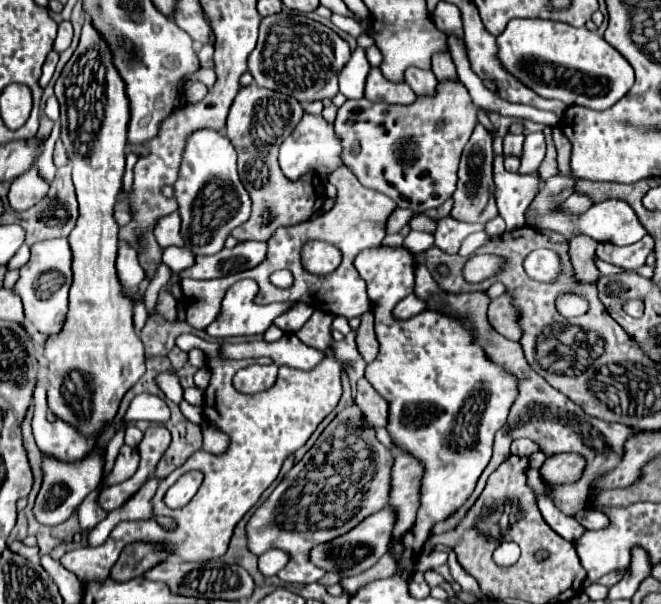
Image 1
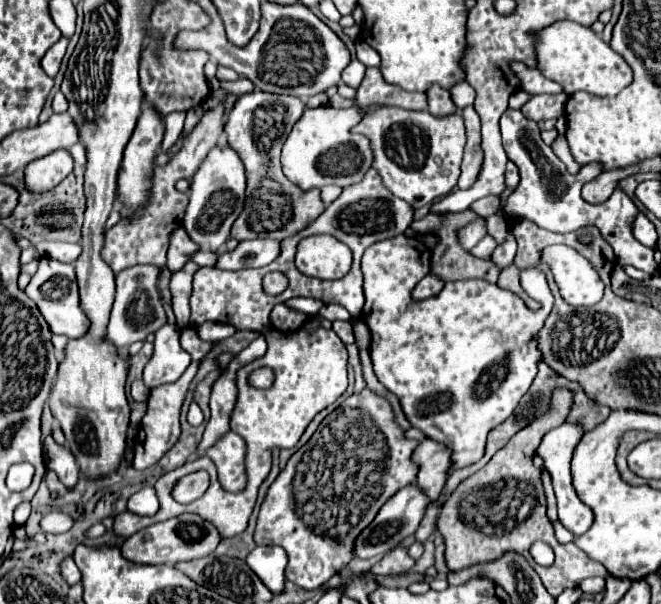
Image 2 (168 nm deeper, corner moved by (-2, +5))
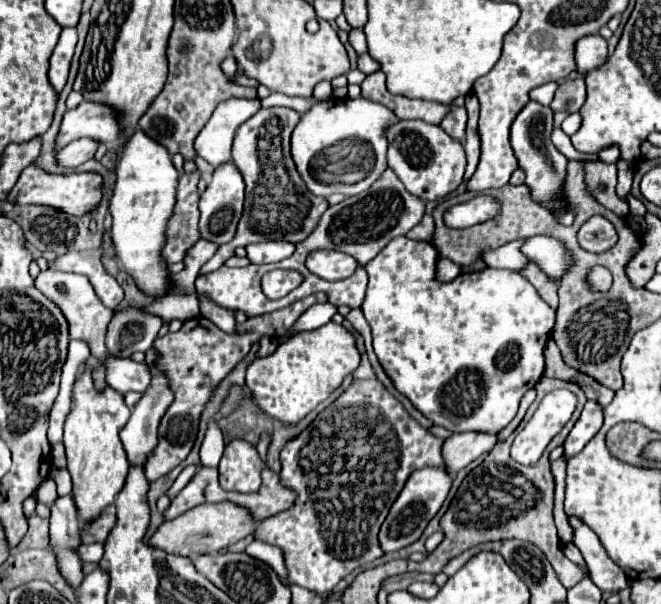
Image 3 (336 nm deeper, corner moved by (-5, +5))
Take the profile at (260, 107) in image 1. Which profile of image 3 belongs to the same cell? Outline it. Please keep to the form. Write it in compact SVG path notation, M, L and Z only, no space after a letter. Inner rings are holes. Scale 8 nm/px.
M270 107L260 109L248 121L244 121L234 135L232 159L240 169L246 183L246 201L244 213L238 223L236 237L220 245L216 255L200 269L200 275L216 271L228 257L234 255L236 247L246 247L256 241L290 241L298 243L302 239L282 239L282 237L308 237L312 229L318 225L322 213L328 209L328 201L324 197L312 195L304 181L298 177L294 169L294 161L290 157L290 135L300 119L300 113L288 107Z

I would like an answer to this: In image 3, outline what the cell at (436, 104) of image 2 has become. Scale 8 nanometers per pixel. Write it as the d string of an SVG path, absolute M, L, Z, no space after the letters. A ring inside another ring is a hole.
M450 107L450 113L442 119L440 127L458 141L464 141L464 129L466 129L466 109L464 107Z

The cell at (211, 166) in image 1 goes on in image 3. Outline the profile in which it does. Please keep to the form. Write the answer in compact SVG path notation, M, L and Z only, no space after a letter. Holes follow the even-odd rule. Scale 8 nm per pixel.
M224 163L218 165L212 173L212 181L208 183L206 191L200 197L200 235L216 245L228 243L234 233L236 233L236 225L238 219L242 215L242 203L244 203L244 179L242 173L238 171L238 167L234 163Z

